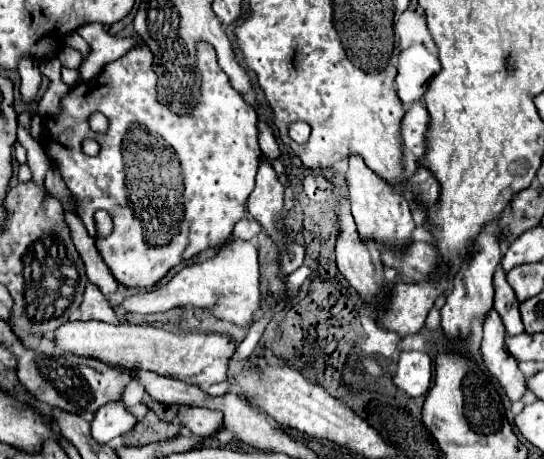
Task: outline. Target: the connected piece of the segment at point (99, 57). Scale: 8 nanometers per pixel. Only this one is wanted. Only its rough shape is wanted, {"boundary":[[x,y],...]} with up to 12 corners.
{"boundary":[[84,24],[78,34],[92,52],[82,70],[86,82],[124,56],[134,38],[110,36],[102,24]]}

